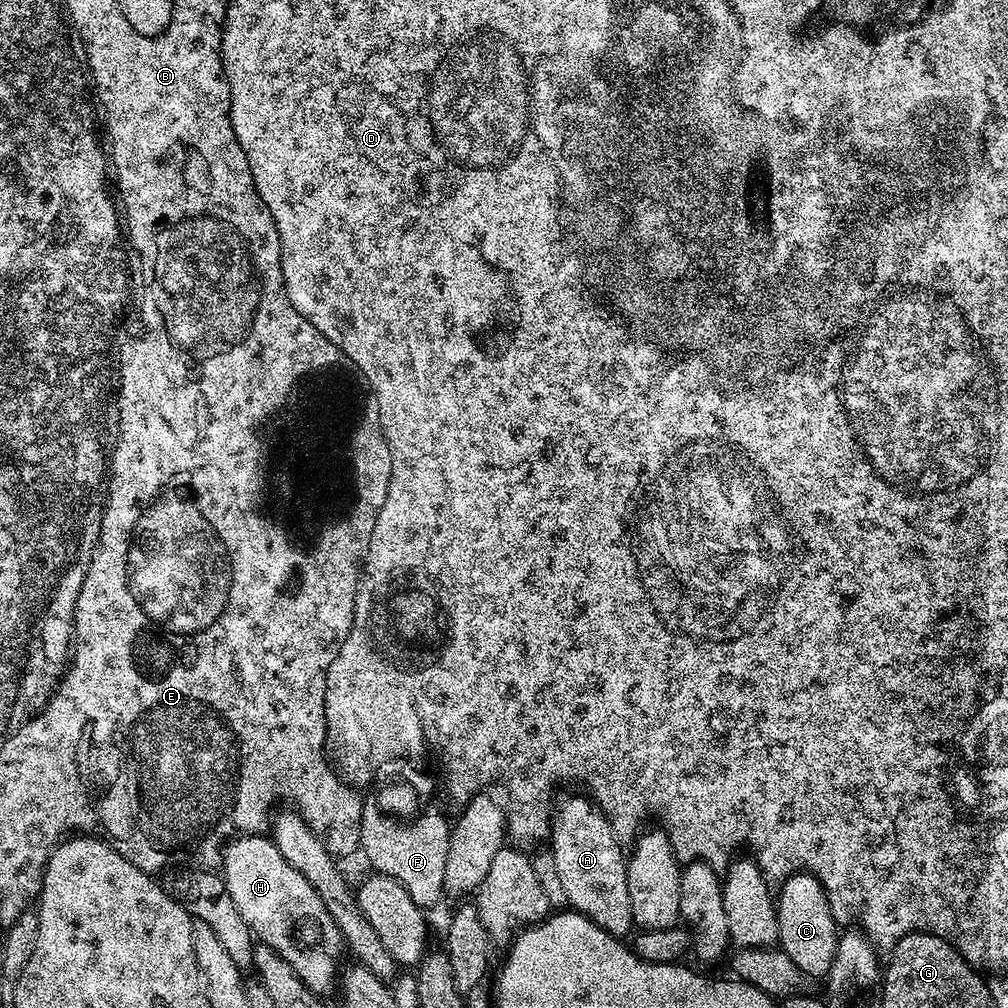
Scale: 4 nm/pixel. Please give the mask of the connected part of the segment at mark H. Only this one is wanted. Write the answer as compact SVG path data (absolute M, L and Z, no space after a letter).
M240 834L235 838L227 841L226 847L222 852L222 860L224 856L224 869L222 869L222 875L224 878L224 885L226 890L230 894L230 898L234 900L234 906L238 908L238 914L242 914L242 922L246 922L246 926L252 929L253 937L259 943L270 946L276 951L282 959L286 962L290 962L290 966L298 974L298 978L303 984L312 989L313 991L320 992L321 989L326 987L331 982L331 976L324 972L324 955L328 956L340 956L346 952L346 941L343 934L340 932L339 926L334 922L334 918L328 912L328 906L324 900L317 894L316 889L313 888L310 882L306 882L306 878L302 878L302 874L298 874L298 870L294 870L294 866L290 866L290 862L286 862L286 858L282 858L282 854L276 849L275 844L271 839L264 834Z

